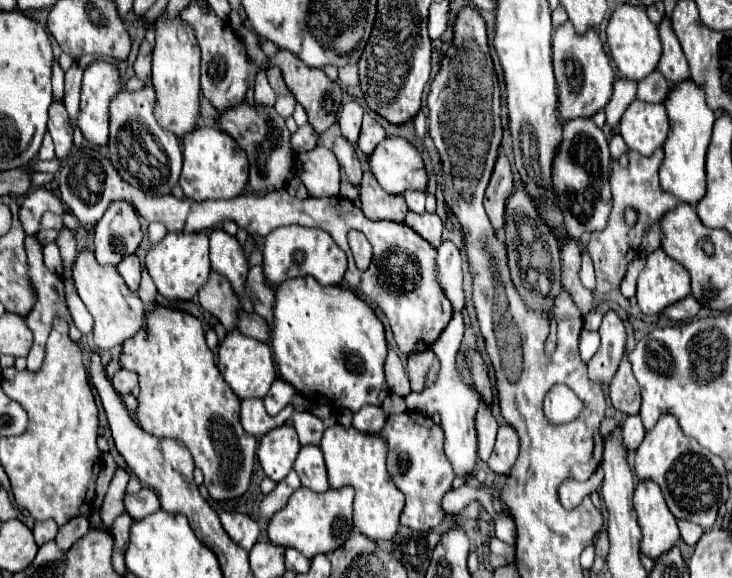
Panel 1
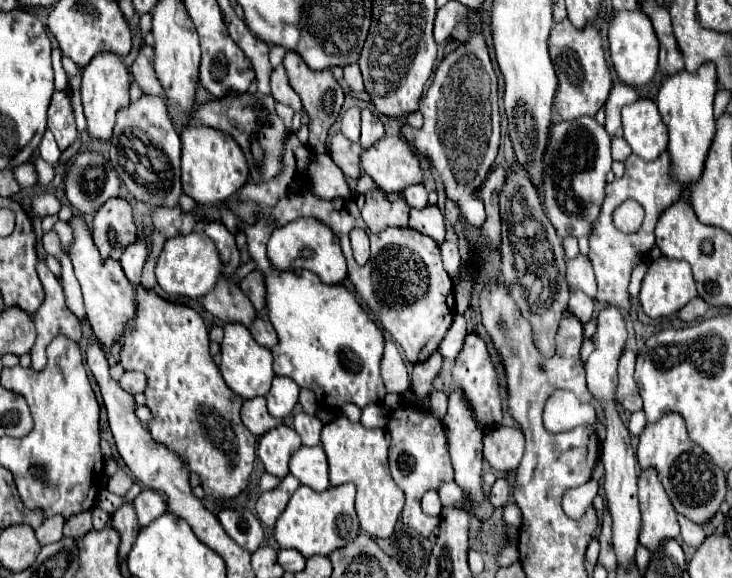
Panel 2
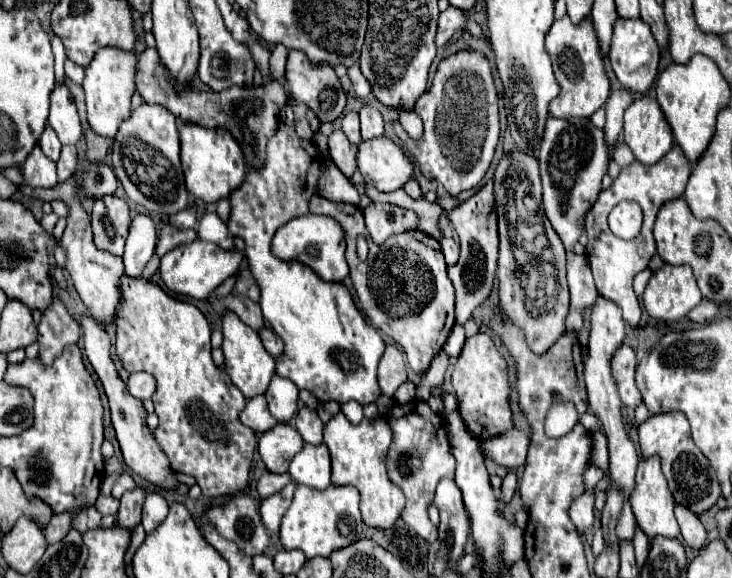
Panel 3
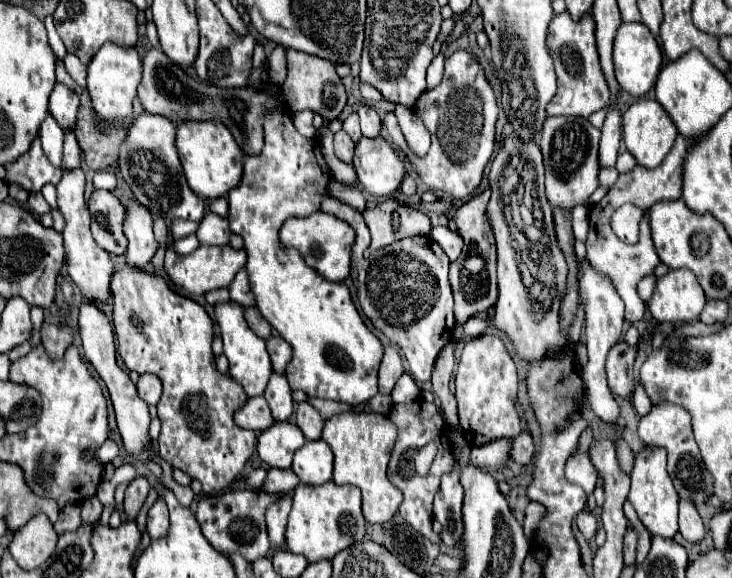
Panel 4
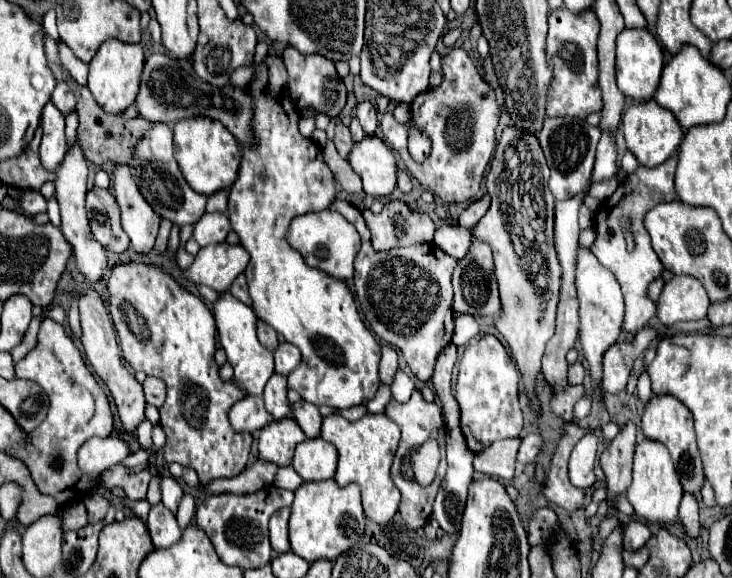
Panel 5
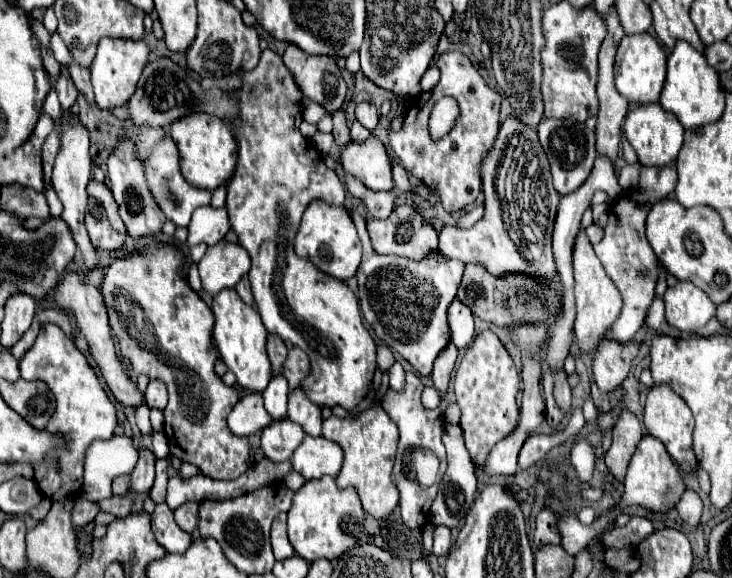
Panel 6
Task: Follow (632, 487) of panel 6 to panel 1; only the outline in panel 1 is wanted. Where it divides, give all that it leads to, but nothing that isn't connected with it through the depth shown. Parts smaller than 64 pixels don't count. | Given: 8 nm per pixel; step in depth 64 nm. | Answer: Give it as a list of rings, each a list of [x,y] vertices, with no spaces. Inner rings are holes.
[[[646,480],[636,486],[634,510],[642,530],[640,552],[652,560],[668,552],[678,542],[676,518],[664,504],[664,496],[656,482]]]

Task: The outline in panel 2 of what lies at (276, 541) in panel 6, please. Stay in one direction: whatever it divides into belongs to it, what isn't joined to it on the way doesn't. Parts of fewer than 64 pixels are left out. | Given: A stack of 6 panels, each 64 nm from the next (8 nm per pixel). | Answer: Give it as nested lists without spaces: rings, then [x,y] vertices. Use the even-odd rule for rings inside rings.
[[[288,474],[286,478],[280,480],[280,484],[270,490],[270,492],[264,492],[258,502],[256,502],[256,512],[258,512],[258,518],[262,520],[262,524],[266,526],[272,526],[280,512],[286,508],[290,496],[294,494],[294,490],[300,486],[300,480],[294,478],[292,474]]]

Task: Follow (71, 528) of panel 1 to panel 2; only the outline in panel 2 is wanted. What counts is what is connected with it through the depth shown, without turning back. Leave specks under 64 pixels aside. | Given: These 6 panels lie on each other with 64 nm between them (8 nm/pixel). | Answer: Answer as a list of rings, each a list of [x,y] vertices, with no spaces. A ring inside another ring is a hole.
[[[92,510],[72,516],[64,526],[64,536],[76,540],[76,538],[82,538],[84,534],[88,534],[88,530],[92,530]]]

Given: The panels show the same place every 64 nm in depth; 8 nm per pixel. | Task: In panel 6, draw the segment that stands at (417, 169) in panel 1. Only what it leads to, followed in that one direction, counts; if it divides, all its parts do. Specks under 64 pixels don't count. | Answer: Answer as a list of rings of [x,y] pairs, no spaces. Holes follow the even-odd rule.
[[[370,136],[362,144],[350,142],[342,150],[340,162],[346,172],[360,178],[372,192],[386,192],[394,188],[390,156],[376,136]]]

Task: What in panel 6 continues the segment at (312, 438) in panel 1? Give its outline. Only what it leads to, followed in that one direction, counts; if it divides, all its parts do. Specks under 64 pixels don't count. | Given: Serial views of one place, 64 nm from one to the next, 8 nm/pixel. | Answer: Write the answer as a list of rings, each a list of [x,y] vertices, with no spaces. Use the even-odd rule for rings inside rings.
[[[294,390],[288,396],[288,418],[298,422],[308,436],[322,434],[322,410],[302,394],[302,390]]]

